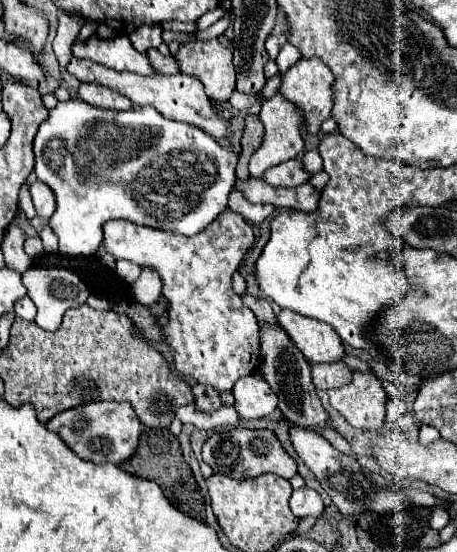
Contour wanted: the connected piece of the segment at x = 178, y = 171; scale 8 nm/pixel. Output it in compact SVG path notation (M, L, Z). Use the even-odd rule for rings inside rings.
M80 99L58 103L48 111L48 117L34 135L34 155L34 173L42 183L52 187L56 195L56 211L48 225L58 237L58 253L74 259L96 253L102 243L102 225L110 219L126 219L162 231L196 235L226 209L228 193L236 183L234 169L238 163L232 147L214 143L214 139L198 131L198 127L162 117L154 107L134 105L130 111L112 111L88 105ZM80 221L82 227L78 229L54 229L54 223L76 225Z

